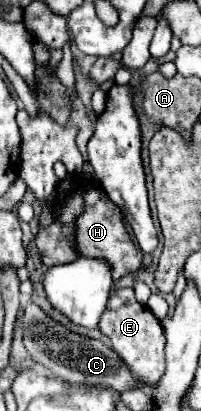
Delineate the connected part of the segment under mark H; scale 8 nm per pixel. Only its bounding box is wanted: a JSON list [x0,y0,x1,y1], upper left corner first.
[76,182,144,282]

